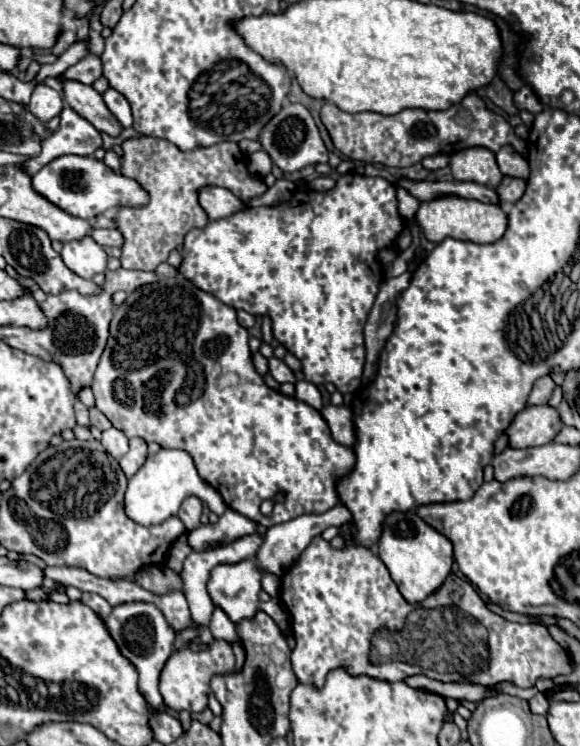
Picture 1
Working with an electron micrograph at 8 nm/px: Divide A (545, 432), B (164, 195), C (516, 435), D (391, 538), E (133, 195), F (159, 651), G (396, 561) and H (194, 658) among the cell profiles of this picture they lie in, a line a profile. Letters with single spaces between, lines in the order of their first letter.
A C
B
D G
E
F
H

